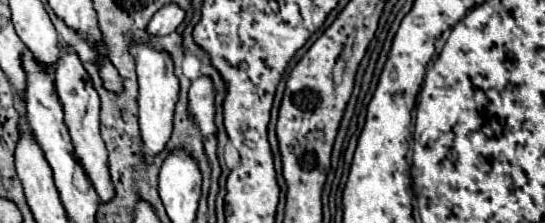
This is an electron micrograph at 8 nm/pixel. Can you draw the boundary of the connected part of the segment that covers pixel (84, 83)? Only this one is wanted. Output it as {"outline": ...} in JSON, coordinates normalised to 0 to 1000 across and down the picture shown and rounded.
{"outline":[[[127,224],[112,242],[112,260],[101,296],[101,404],[105,404],[105,430],[116,475],[119,565],[127,583],[141,717],[149,726],[156,780],[163,789],[171,843],[178,852],[185,906],[204,906],[211,888],[211,843],[207,843],[207,816],[200,789],[196,664],[182,601],[182,430],[178,430],[167,359],[160,350],[156,305],[149,305],[149,269],[141,269],[141,251],[134,251],[134,233],[127,233]]]}

